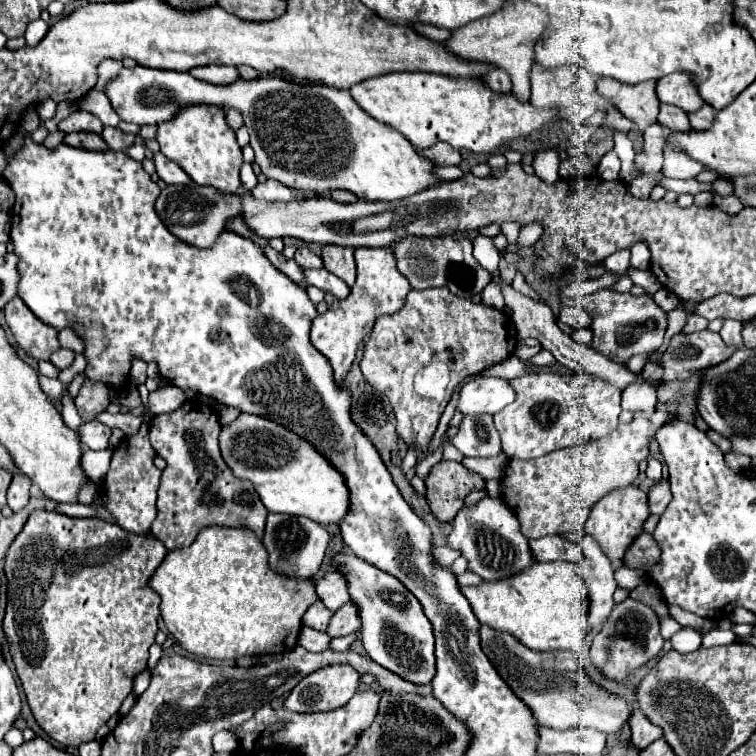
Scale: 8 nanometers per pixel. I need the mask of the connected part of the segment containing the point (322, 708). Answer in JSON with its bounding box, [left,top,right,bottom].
[285,664,359,712]

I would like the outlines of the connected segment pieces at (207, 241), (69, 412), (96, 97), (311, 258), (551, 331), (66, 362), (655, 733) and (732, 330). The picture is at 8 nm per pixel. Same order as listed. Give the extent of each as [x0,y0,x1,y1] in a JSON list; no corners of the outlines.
[[155,182,241,248],[61,389,81,428],[77,90,119,126],[295,246,323,268],[493,276,643,390],[51,348,75,370],[629,710,663,750],[719,320,743,348]]

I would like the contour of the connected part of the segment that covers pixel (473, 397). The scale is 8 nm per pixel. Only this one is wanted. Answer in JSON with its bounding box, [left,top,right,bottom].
[457,376,515,414]

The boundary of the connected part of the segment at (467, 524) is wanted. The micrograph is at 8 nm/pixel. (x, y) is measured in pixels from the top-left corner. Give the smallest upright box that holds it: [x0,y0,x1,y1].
[447,498,535,582]

